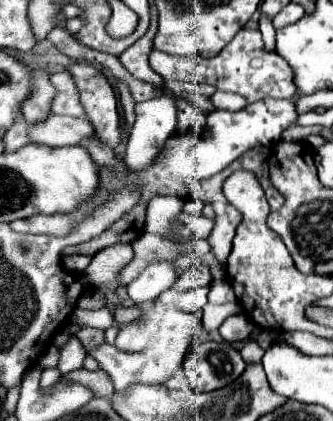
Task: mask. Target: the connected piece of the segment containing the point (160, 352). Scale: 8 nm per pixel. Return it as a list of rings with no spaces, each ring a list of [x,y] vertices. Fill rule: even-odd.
[[[166,310],[162,320],[166,322],[166,326],[162,326],[162,330],[166,332],[166,336],[162,340],[154,340],[150,344],[148,350],[144,352],[138,352],[138,354],[126,354],[110,344],[102,344],[100,348],[92,350],[90,356],[98,360],[100,368],[106,370],[114,382],[114,388],[116,390],[126,390],[128,386],[132,384],[164,384],[170,376],[174,376],[174,372],[182,366],[184,362],[184,356],[188,352],[188,346],[192,344],[194,336],[202,330],[202,324],[200,324],[200,318],[202,318],[202,312],[180,312],[180,310]]]

